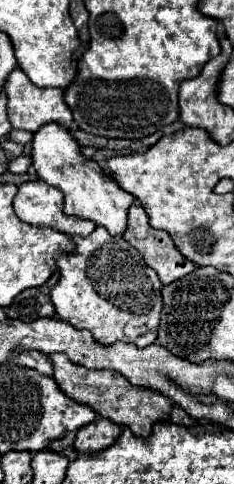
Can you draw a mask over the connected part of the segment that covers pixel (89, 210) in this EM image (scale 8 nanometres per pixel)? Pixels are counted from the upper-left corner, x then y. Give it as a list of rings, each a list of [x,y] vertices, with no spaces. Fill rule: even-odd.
[[[47,123],[41,131],[33,133],[31,141],[31,159],[37,169],[39,179],[57,187],[65,197],[63,211],[79,219],[89,219],[95,225],[105,227],[111,235],[121,235],[127,227],[127,209],[135,203],[135,197],[123,191],[109,175],[103,173],[97,161],[87,159],[81,153],[79,141],[71,135],[69,129],[59,127],[59,123]]]

